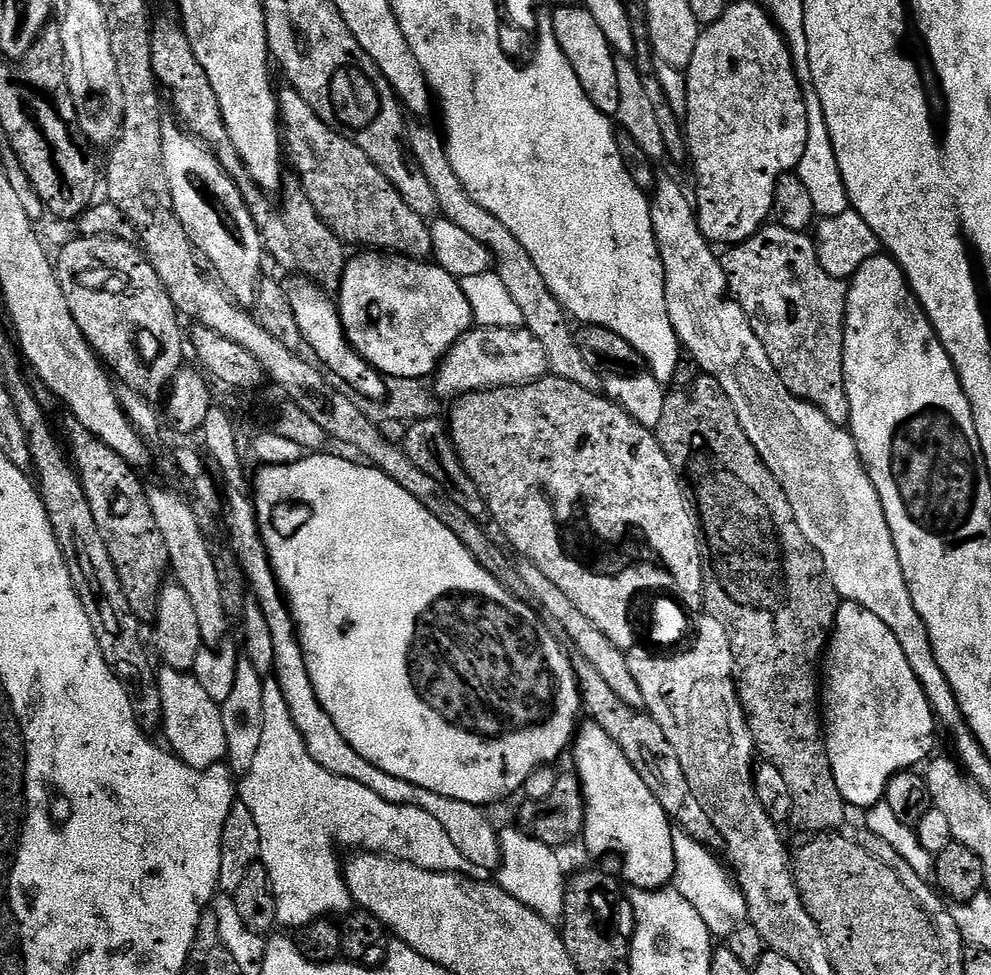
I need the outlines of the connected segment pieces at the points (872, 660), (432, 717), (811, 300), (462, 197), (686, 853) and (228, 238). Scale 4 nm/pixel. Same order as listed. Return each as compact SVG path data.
M844 602L836 611L836 622L822 657L822 716L826 721L826 743L834 782L838 782L845 805L852 807L853 804L861 810L874 807L883 801L894 774L915 769L920 766L916 764L923 765L933 755L938 721L932 703L926 698L898 638L894 638L894 630L861 604Z
M308 454L291 464L273 462L257 474L256 482L254 478L258 526L266 542L269 562L292 614L318 702L326 714L330 714L334 726L338 726L342 738L350 742L355 752L394 778L402 778L434 794L477 806L489 806L495 800L504 800L515 792L519 793L536 768L555 765L555 760L567 748L569 751L578 731L582 701L570 656L560 649L551 630L532 613L533 605L509 594L472 557L470 550L462 546L459 538L450 534L450 530L446 530L446 526L442 526L442 522L438 522L438 518L434 518L434 514L430 514L418 498L406 494L394 478L364 462L355 464L340 456L320 455L324 454Z
M765 226L749 240L733 244L721 255L728 291L742 306L758 342L766 350L774 370L799 400L820 408L830 422L848 424L850 402L844 385L844 315L848 301L848 284L822 270L811 235L779 226Z
M416 122L413 128L411 125L407 129L406 144L423 182L430 185L437 198L439 215L454 223L459 229L466 230L475 241L489 249L494 257L494 272L500 276L507 293L522 312L523 327L527 328L530 334L534 334L534 338L542 342L542 350L546 350L551 375L558 376L566 382L574 382L582 386L582 390L600 392L601 373L593 370L590 362L586 362L574 328L572 332L573 325L570 323L568 313L554 298L550 286L546 286L546 278L538 274L538 266L534 266L522 242L518 242L518 238L514 238L514 234L510 234L510 230L506 230L506 226L502 226L502 222L498 222L498 218L494 218L490 210L478 206L478 202L470 198L458 174L454 174L454 166L450 166L445 137L439 131L437 132L427 128L424 122Z
M679 828L673 829L672 841L675 852L675 874L672 884L675 891L682 894L698 914L702 915L702 920L713 939L727 940L730 934L734 934L735 930L749 921L748 903L745 902L744 893L733 883L729 871L727 874L707 845L700 844Z
M168 118L162 122L162 156L163 169L166 170L176 217L186 229L193 247L206 262L207 260L210 262L213 268L211 271L215 274L221 287L240 307L253 307L262 270L262 258L264 259L263 240L260 237L259 228L256 227L240 190L223 170L212 150L182 129L173 119L170 120Z

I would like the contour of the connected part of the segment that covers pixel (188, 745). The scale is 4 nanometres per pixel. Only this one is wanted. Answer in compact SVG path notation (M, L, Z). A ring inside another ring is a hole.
M165 667L159 671L157 684L162 694L162 729L177 759L200 771L221 763L228 755L228 747L220 705L210 699L191 673Z

